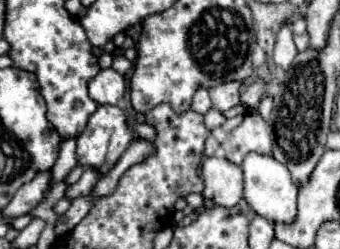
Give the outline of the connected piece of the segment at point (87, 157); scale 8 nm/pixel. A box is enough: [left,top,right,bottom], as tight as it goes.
[78,106,132,174]

